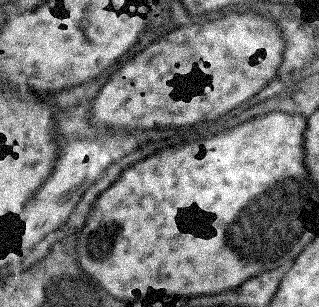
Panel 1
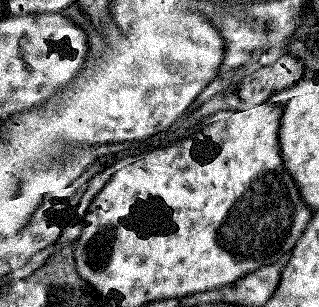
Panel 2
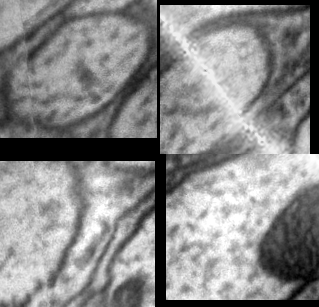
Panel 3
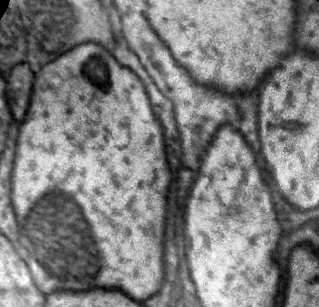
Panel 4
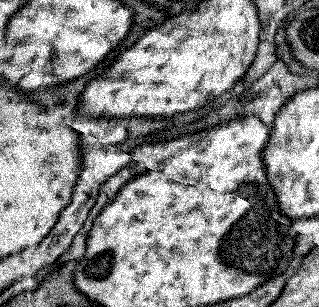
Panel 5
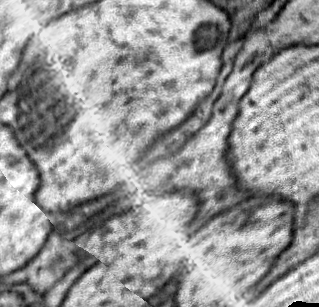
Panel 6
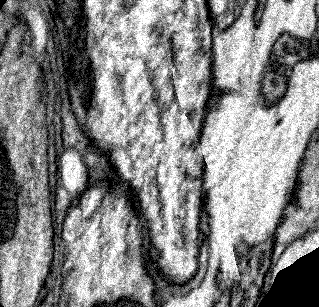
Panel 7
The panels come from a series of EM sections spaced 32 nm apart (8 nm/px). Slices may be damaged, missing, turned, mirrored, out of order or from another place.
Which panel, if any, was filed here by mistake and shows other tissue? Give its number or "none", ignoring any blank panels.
7

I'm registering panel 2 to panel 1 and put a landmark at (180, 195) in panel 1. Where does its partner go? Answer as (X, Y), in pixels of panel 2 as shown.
(174, 195)

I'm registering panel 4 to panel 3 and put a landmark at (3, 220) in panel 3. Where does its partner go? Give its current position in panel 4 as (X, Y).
(223, 1)

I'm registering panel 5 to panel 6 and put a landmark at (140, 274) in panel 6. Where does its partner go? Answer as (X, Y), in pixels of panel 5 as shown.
(173, 42)

